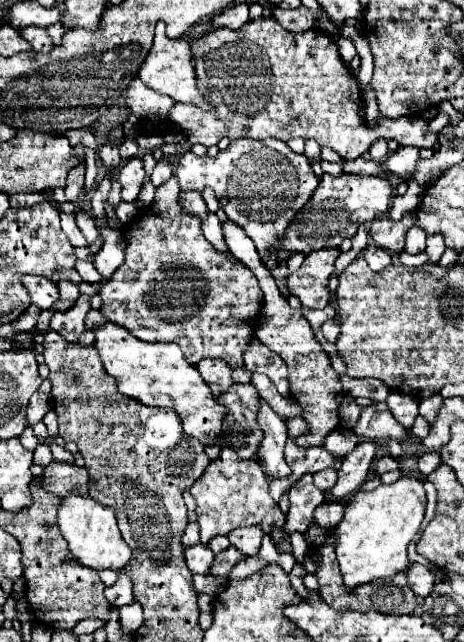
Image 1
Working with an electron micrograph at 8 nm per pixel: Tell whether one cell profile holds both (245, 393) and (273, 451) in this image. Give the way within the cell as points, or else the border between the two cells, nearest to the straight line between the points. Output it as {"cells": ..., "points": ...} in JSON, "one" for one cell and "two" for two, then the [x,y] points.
{"cells":"two","points":[[255,460],[258,445],[263,441],[264,436],[257,420],[257,412],[259,412],[262,401]]}

